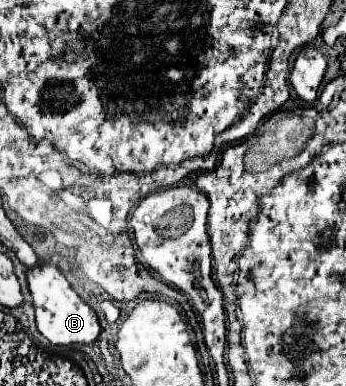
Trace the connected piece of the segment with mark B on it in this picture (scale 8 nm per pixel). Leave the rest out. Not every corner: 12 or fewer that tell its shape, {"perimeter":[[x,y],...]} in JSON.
{"perimeter":[[52,264],[28,270],[36,326],[56,346],[100,336],[98,314]]}

